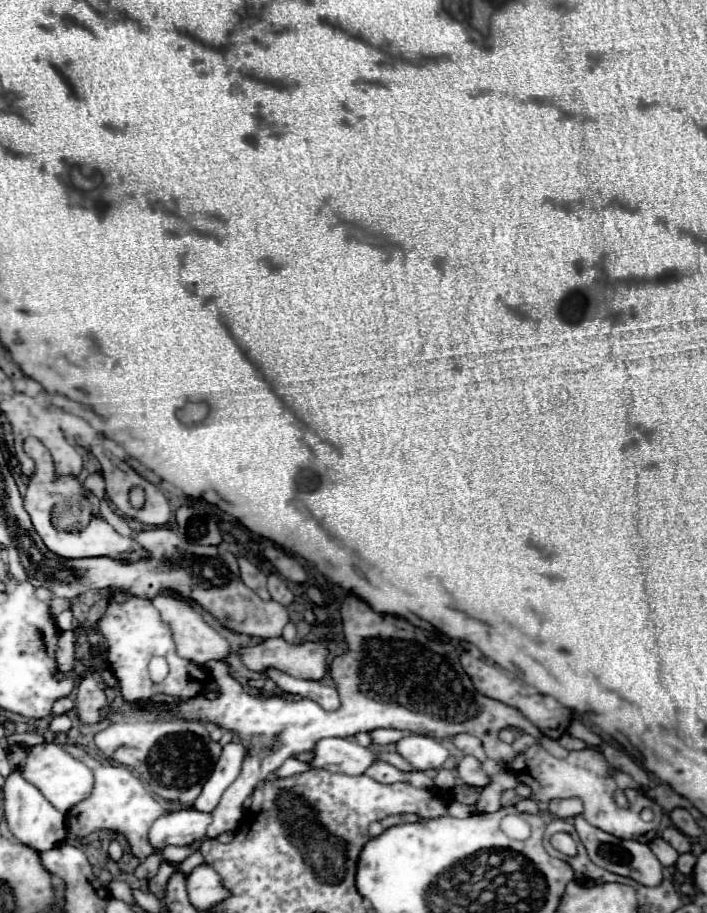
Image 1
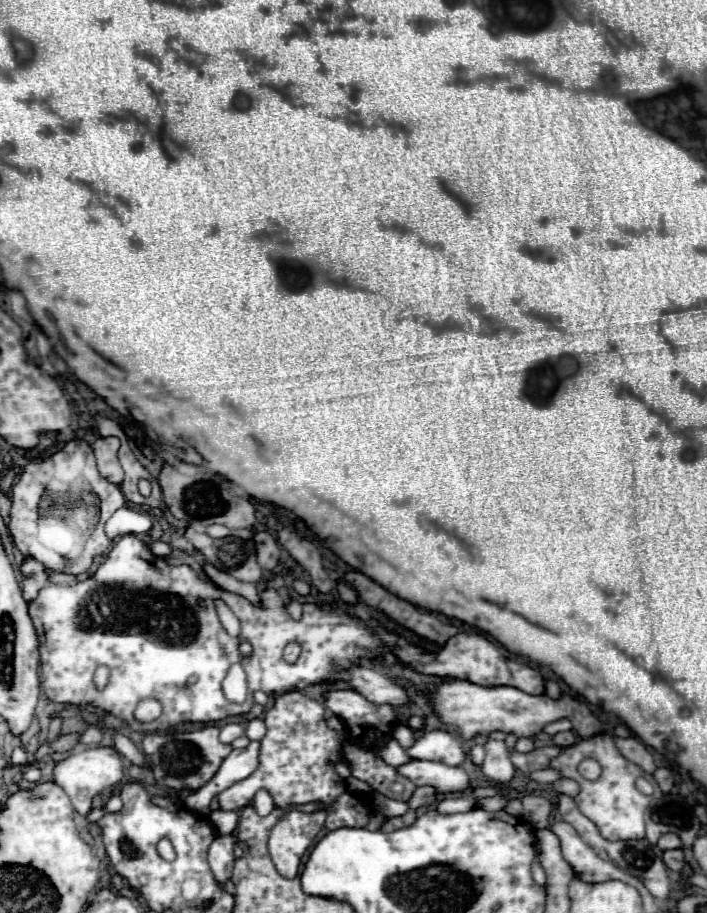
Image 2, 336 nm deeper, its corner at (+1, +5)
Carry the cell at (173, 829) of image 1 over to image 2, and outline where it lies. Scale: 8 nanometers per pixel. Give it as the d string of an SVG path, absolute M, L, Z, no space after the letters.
M300 691L284 693L274 701L272 709L266 711L264 723L268 731L260 739L258 769L250 777L218 793L220 809L236 811L246 807L252 801L254 793L262 787L270 791L276 807L286 807L292 803L296 805L310 803L310 801L330 803L346 789L344 779L338 777L334 769L330 769L332 761L342 759L342 743L338 741L338 735L332 729L328 729L324 707L320 703L308 699Z

